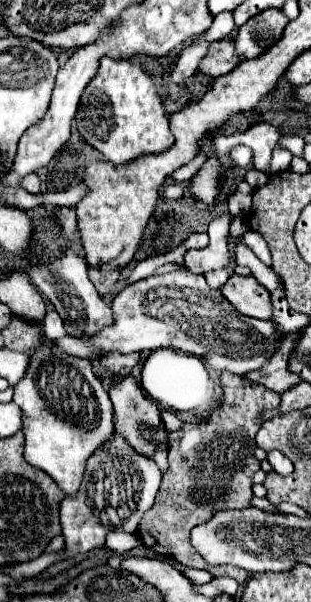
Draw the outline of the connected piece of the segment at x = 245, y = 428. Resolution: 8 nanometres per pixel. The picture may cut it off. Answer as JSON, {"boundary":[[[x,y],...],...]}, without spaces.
{"boundary":[[[221,373],[221,385],[223,405],[211,413],[209,421],[199,425],[185,423],[183,429],[169,435],[169,471],[163,475],[153,509],[145,513],[139,525],[139,539],[155,553],[173,557],[185,567],[205,569],[213,577],[233,577],[245,583],[249,573],[241,567],[207,565],[207,561],[191,549],[189,533],[195,525],[209,521],[215,511],[251,507],[253,475],[261,469],[253,455],[257,447],[255,435],[261,429],[263,411],[275,409],[275,405],[281,403],[281,395],[233,373]]]}

